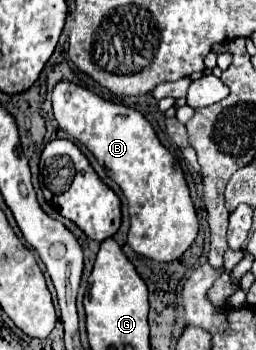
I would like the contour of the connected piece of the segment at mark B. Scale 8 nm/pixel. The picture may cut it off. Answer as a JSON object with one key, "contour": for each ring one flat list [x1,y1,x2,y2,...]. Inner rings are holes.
{"contour":[[60,81,54,87,52,93,52,107,54,117,62,131,66,131,72,139,86,145,90,153,96,157,96,161,106,169,106,175,118,183,122,193,128,199,128,213,130,213,130,231,128,231,128,245,142,257,148,257,152,261,170,263,184,255,184,251,194,243,198,235,198,215,190,197,190,189,184,181,182,167,172,157,168,149,158,141,152,125,134,109,116,105,110,101,104,101,96,93,78,87,68,81]]}

